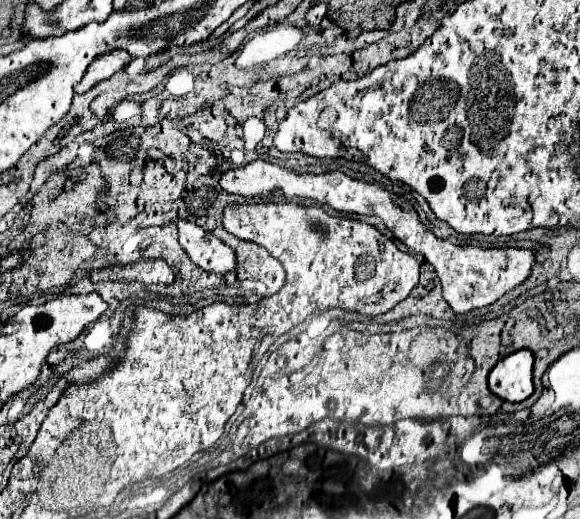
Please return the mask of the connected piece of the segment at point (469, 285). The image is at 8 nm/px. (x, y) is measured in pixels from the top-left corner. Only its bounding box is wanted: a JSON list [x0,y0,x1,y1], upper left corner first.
[220,159,536,313]

